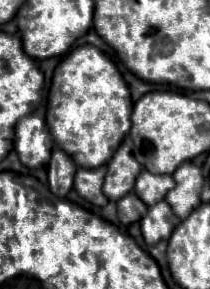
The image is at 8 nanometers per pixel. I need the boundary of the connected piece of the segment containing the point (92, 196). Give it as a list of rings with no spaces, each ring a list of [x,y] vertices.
[[[99,166],[99,168],[79,168],[75,174],[75,190],[79,192],[81,198],[89,200],[95,206],[105,206],[107,198],[103,196],[101,188],[103,188],[103,176],[105,176],[107,168]]]

